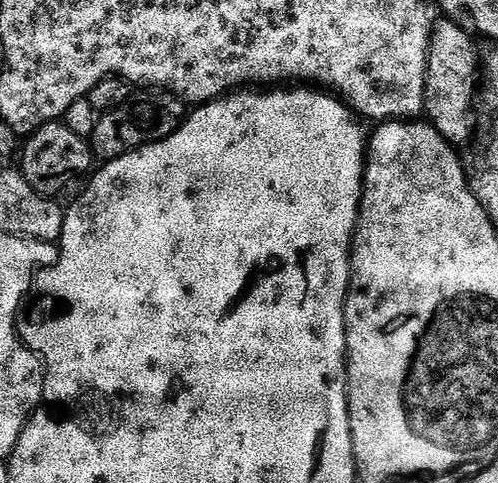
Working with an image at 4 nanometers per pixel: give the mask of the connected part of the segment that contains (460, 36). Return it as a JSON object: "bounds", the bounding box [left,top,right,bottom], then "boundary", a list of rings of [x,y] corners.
{"bounds":[425,16,481,148],"boundary":[[[443,16],[432,25],[429,56],[427,57],[427,79],[425,80],[426,121],[441,132],[441,136],[456,148],[466,147],[477,133],[477,79],[481,74],[481,54],[475,51],[475,42],[450,17]]]}

